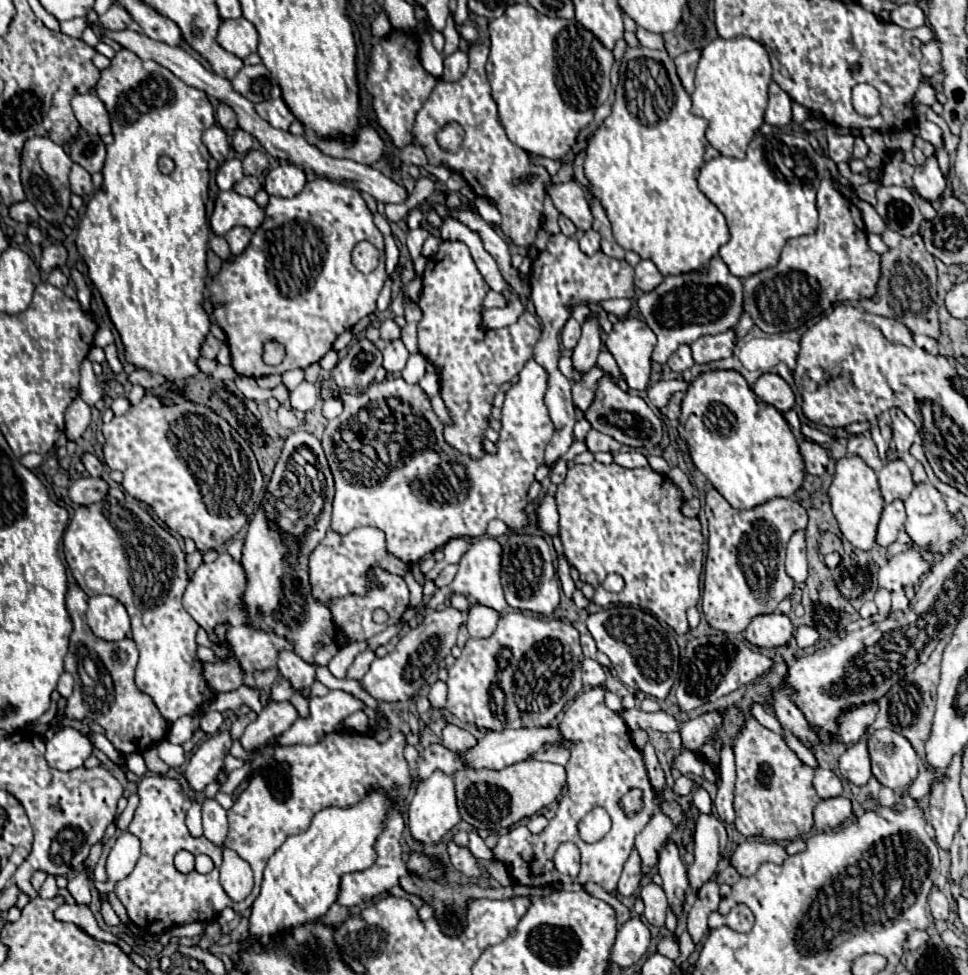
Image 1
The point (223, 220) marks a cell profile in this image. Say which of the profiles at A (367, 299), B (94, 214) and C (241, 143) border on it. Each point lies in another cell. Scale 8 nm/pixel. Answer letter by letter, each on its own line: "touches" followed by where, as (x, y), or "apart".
A: touches (262, 220)
B: touches (209, 226)
C: apart

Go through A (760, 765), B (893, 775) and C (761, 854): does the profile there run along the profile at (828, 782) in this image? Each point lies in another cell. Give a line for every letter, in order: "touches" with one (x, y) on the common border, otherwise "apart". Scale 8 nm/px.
A: touches (814, 786)
B: apart
C: apart

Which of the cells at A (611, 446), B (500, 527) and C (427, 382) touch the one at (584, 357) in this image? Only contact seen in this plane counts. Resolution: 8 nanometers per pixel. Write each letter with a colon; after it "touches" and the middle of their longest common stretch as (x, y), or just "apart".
A: apart
B: apart
C: apart

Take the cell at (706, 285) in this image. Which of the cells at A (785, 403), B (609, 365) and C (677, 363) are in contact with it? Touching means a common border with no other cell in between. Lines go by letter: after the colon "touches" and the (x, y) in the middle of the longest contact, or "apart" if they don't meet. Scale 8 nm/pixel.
A: apart
B: apart
C: touches (675, 350)

